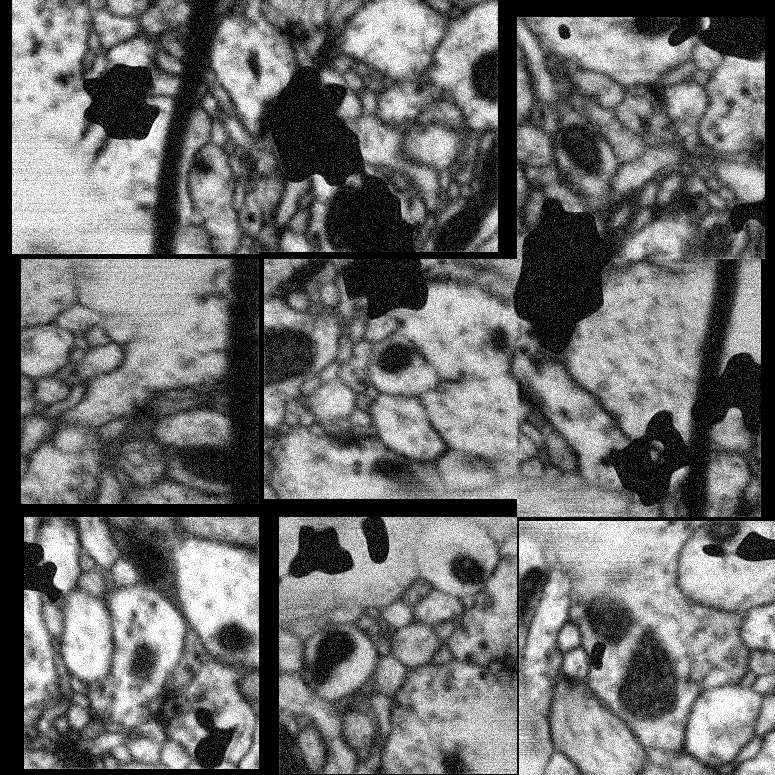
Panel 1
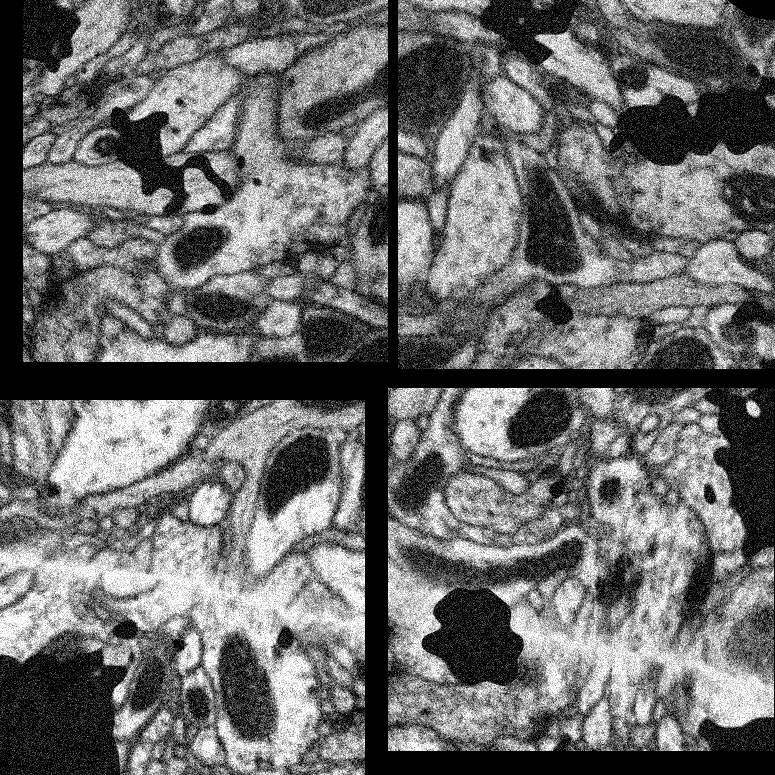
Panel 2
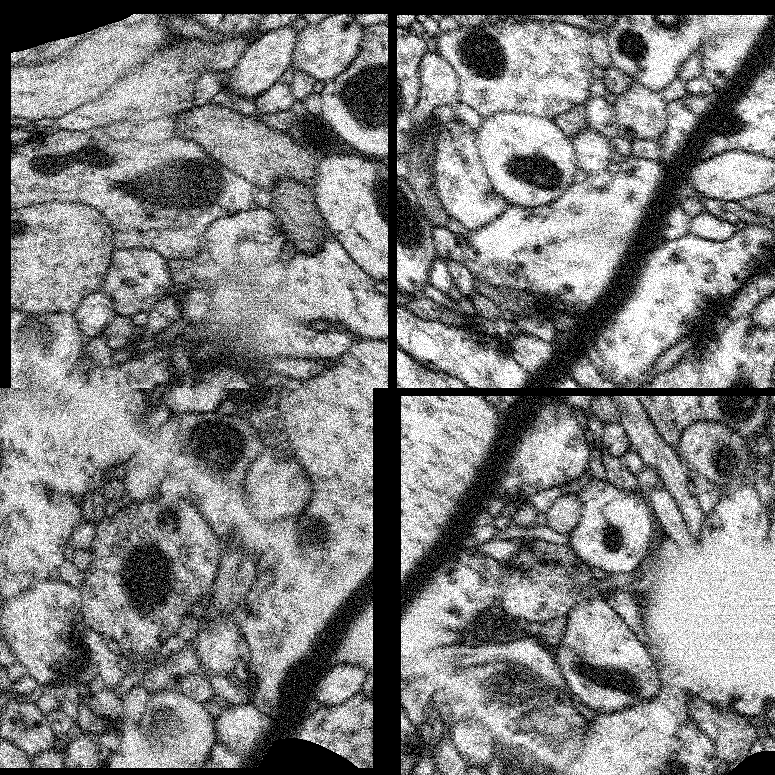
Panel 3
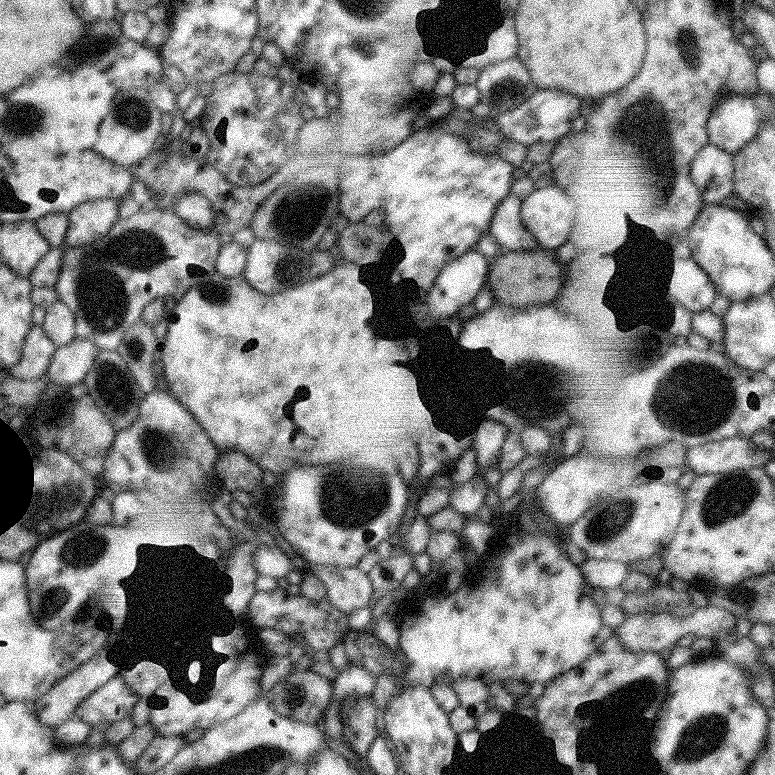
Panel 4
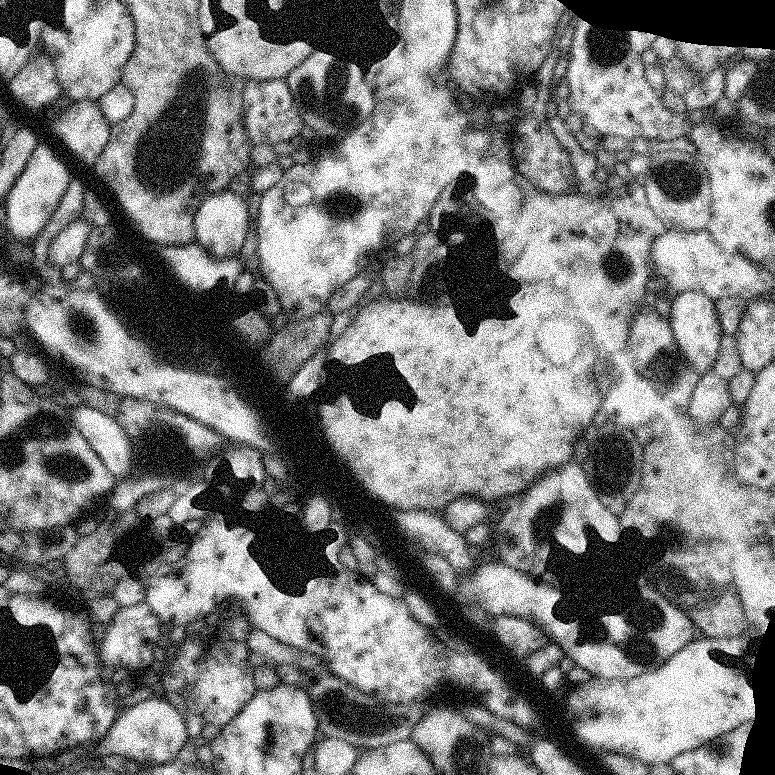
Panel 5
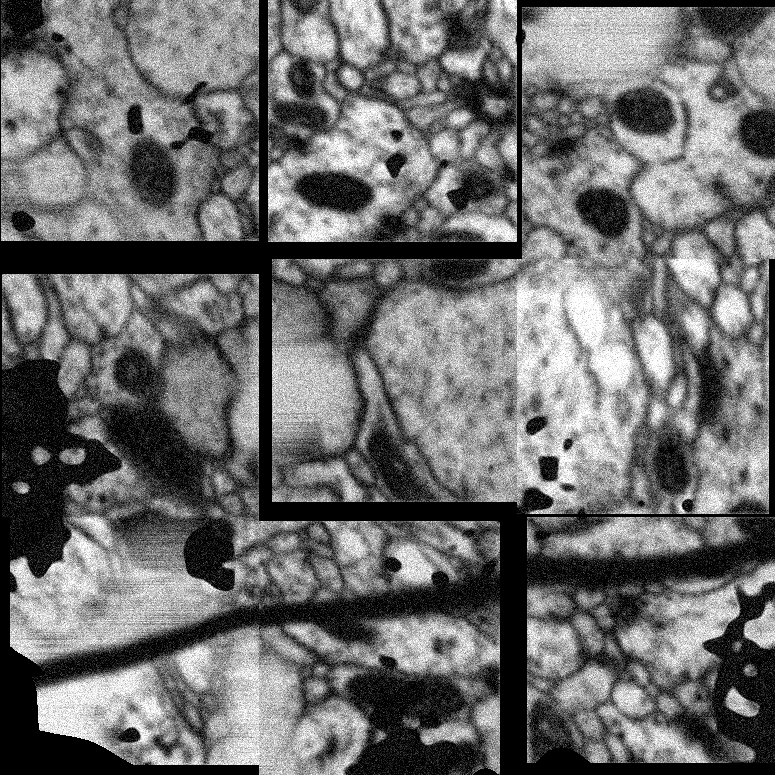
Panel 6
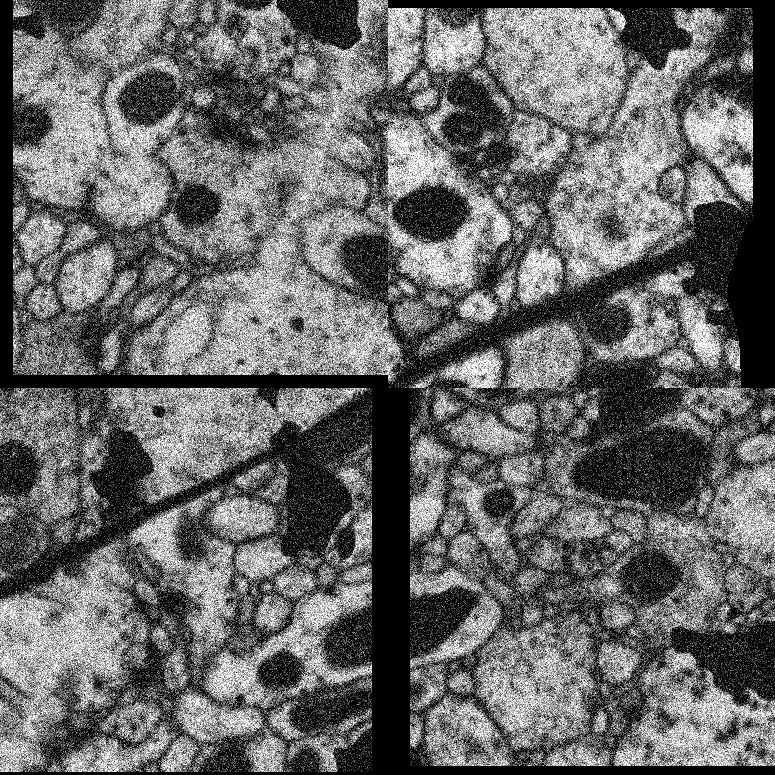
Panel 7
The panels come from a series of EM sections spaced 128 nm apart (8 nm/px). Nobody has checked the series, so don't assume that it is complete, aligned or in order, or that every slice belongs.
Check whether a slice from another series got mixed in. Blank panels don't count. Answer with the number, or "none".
2

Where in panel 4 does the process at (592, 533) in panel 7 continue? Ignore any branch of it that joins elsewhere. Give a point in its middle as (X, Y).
(608, 575)

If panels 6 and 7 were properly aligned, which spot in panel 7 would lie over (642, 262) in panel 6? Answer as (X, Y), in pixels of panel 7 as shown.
(145, 268)

